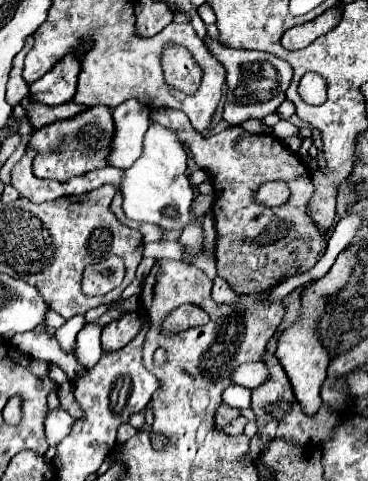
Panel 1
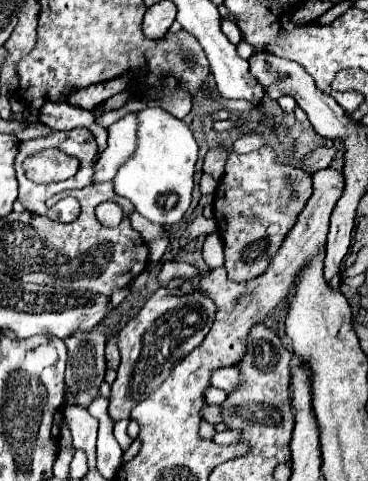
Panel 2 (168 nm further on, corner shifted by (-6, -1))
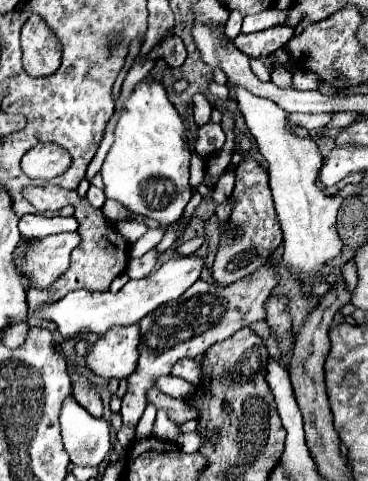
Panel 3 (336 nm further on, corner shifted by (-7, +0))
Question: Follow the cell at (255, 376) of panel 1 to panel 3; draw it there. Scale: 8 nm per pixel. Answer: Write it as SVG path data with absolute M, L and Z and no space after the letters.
M182 358L174 364L172 368L172 376L178 376L182 380L188 380L190 384L198 384L200 382L200 362L192 360L192 358Z

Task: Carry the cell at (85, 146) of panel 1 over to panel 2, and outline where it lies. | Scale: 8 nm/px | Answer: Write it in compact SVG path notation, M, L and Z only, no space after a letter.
M58 149L41 151L25 161L25 173L35 183L55 183L69 179L77 173L79 159L65 155Z

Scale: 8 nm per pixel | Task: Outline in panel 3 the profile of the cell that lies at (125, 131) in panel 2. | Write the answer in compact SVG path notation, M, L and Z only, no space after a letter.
M92 186L90 190L88 190L88 202L94 206L94 208L98 208L98 210L102 210L102 206L104 206L104 202L106 202L106 196L104 196L104 192L100 190L100 188L96 188L96 186Z

